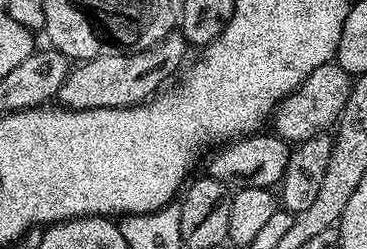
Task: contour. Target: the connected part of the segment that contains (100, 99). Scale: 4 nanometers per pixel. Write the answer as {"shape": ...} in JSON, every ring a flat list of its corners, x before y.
{"shape":[[174,31,167,34,153,49,144,49,138,53,99,55,90,61,82,61,70,68,63,87,59,87,56,100,66,109,126,109,142,104,166,84,164,81,177,68,182,68,181,60,185,57,185,49,187,50,185,36]]}

